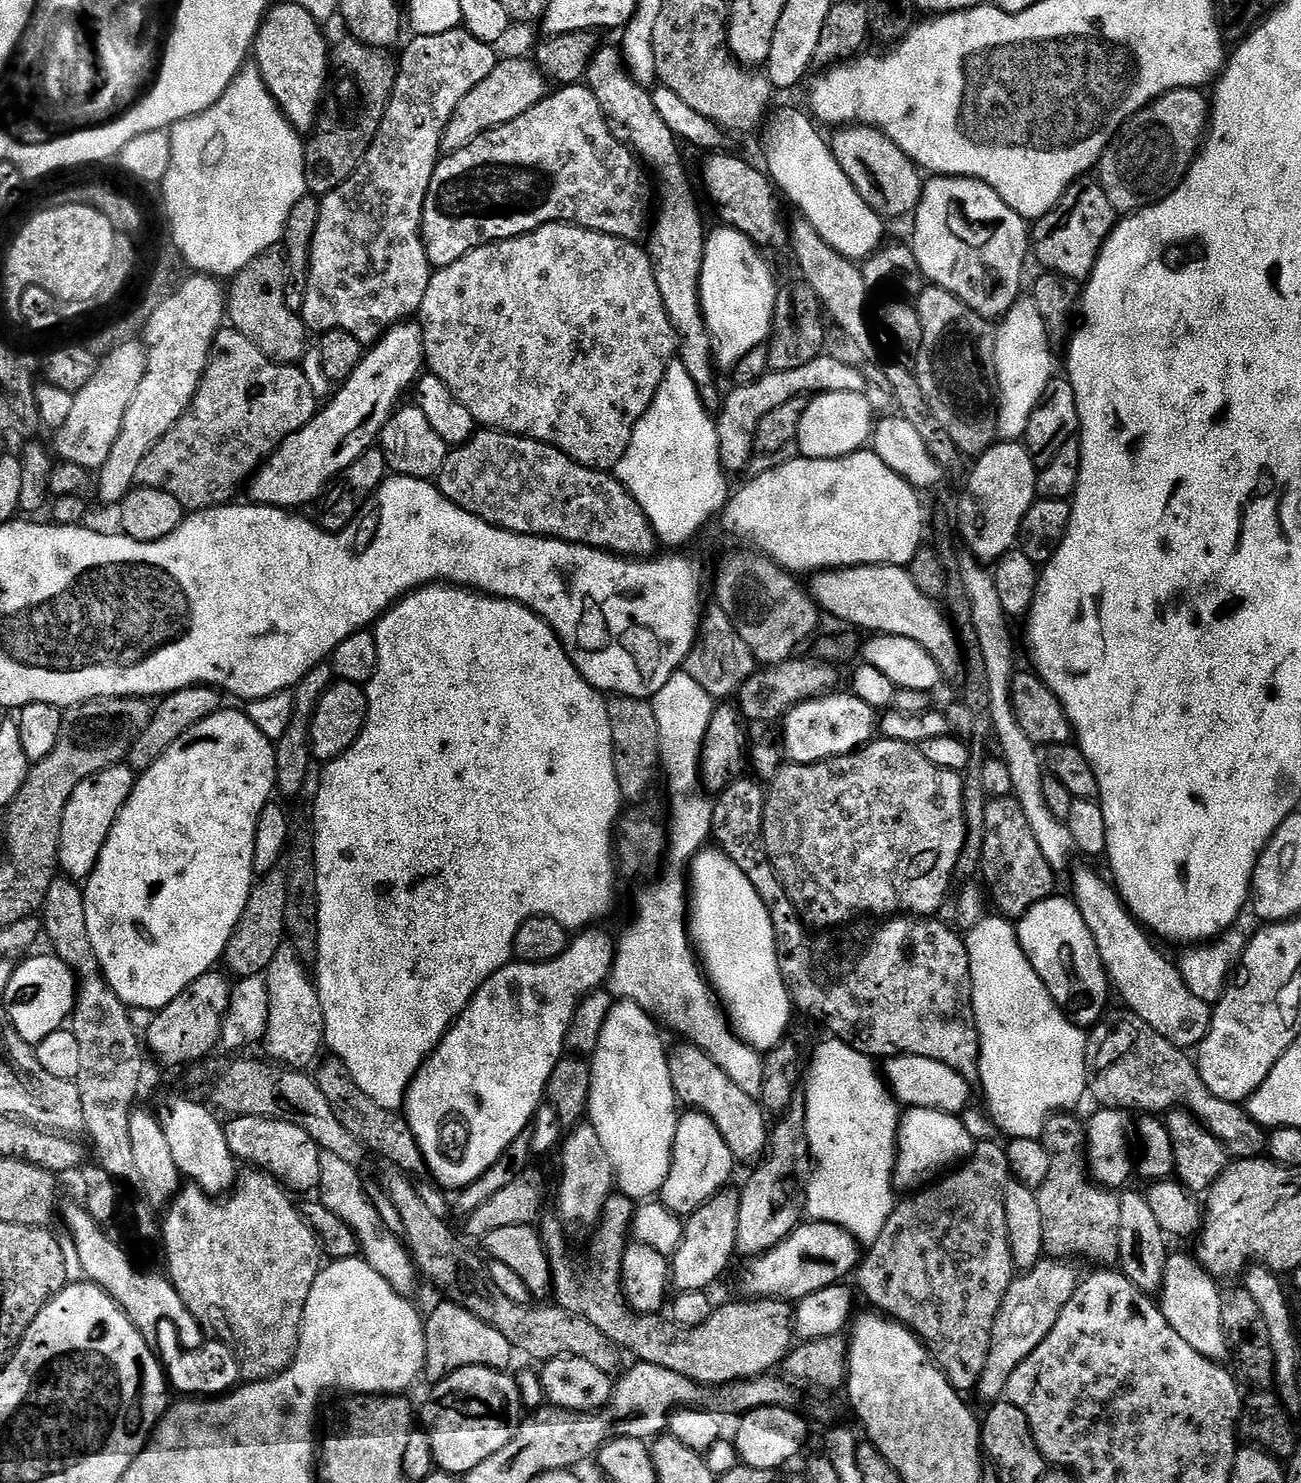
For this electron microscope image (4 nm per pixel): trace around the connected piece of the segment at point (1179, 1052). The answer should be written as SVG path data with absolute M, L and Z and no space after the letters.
M1127 1010L1113 1011L1105 1015L1100 1023L1091 1029L1088 1036L1088 1078L1090 1096L1097 1100L1097 1105L1106 1108L1127 1110L1132 1114L1167 1114L1173 1110L1187 1110L1204 1125L1214 1138L1222 1142L1222 1146L1232 1158L1256 1158L1265 1151L1266 1132L1257 1124L1240 1104L1231 1104L1214 1094L1202 1082L1196 1069L1196 1061L1185 1049L1174 1046L1154 1026L1146 1026L1142 1018Z

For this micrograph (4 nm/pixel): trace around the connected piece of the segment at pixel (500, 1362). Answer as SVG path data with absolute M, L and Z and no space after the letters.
M443 1302L432 1313L427 1313L424 1320L424 1337L426 1338L426 1358L424 1359L423 1375L429 1376L432 1382L439 1382L447 1378L450 1374L454 1374L463 1368L470 1366L482 1366L483 1368L498 1368L501 1370L511 1369L512 1356L514 1357L514 1349L510 1342L506 1342L506 1338L502 1338L502 1334L498 1334L498 1330L494 1330L494 1326L490 1326L486 1322L482 1322L482 1318L478 1318L474 1314L470 1314L470 1310L466 1310L462 1306L451 1302Z

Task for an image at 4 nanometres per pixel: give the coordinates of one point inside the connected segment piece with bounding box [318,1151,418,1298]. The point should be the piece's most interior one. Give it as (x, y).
(341, 1190)

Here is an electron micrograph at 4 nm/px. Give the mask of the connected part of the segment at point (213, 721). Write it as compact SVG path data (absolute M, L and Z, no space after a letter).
M221 710L215 712L210 718L198 722L198 726L186 730L186 734L182 734L182 738L178 738L178 742L174 742L174 746L170 746L170 750L166 750L166 754L162 754L162 758L158 758L158 762L154 762L154 766L150 766L150 770L139 773L137 782L132 788L130 798L122 806L122 810L106 838L106 846L102 846L102 854L98 858L96 869L92 871L91 876L88 877L83 885L84 901L86 902L86 926L90 930L90 942L94 946L94 954L100 963L100 971L104 973L104 979L112 987L114 994L118 994L118 998L122 998L122 1002L128 1005L129 1009L152 1008L151 1010L159 1010L164 1008L170 1002L174 1002L174 998L178 998L178 994L182 994L182 990L186 990L186 986L190 986L190 982L194 982L198 978L202 978L207 972L213 971L223 961L226 946L230 942L233 930L238 926L238 918L242 918L242 914L246 910L246 902L250 898L254 887L254 879L252 880L252 876L254 877L254 834L258 826L258 818L262 814L264 807L273 799L276 791L276 749L273 741L268 740L266 734L262 734L262 730L258 730L258 726L254 726L254 722L250 722L248 713L244 710L240 710L240 712Z

